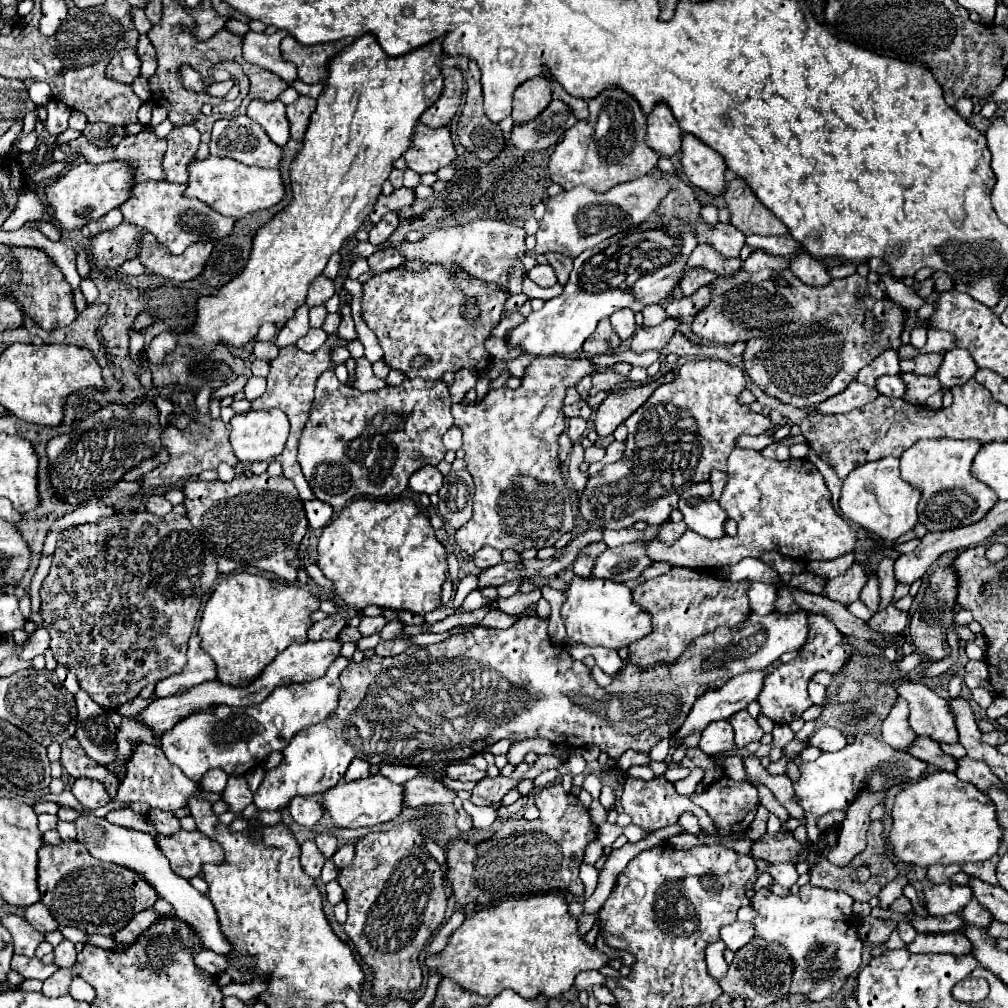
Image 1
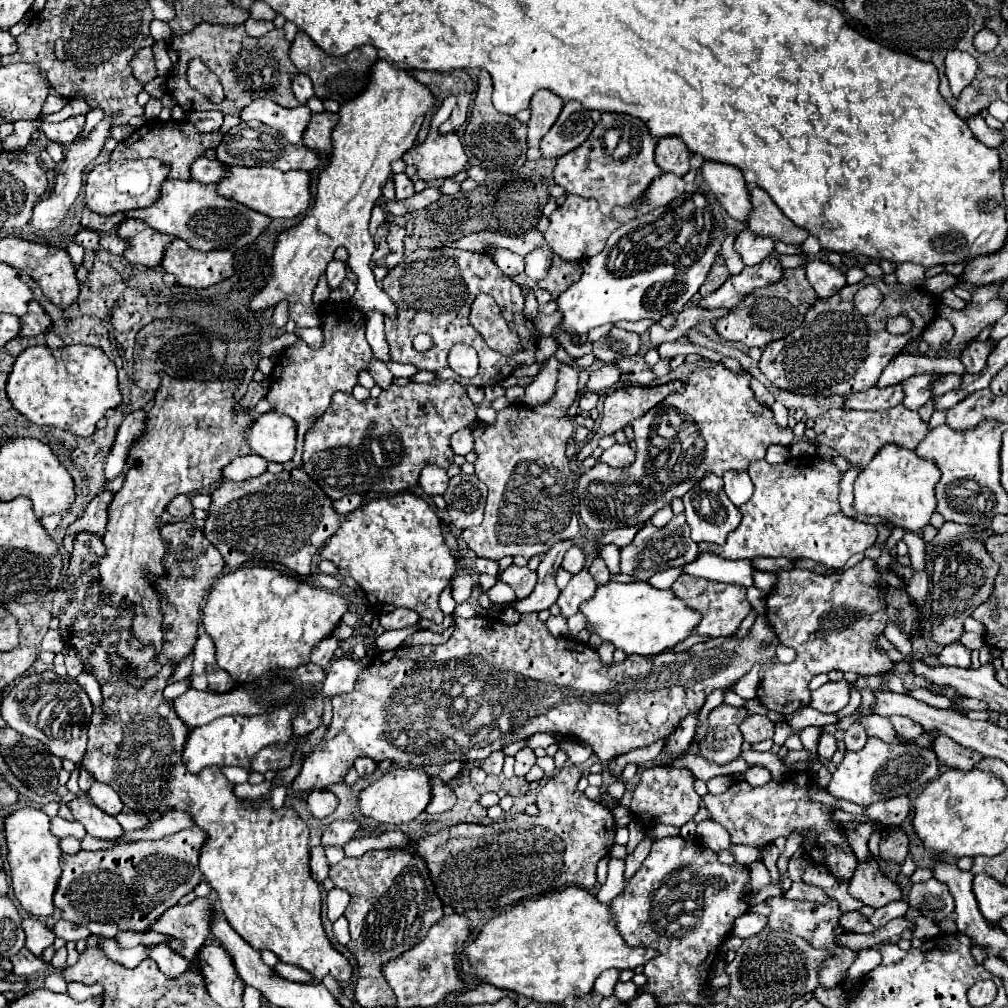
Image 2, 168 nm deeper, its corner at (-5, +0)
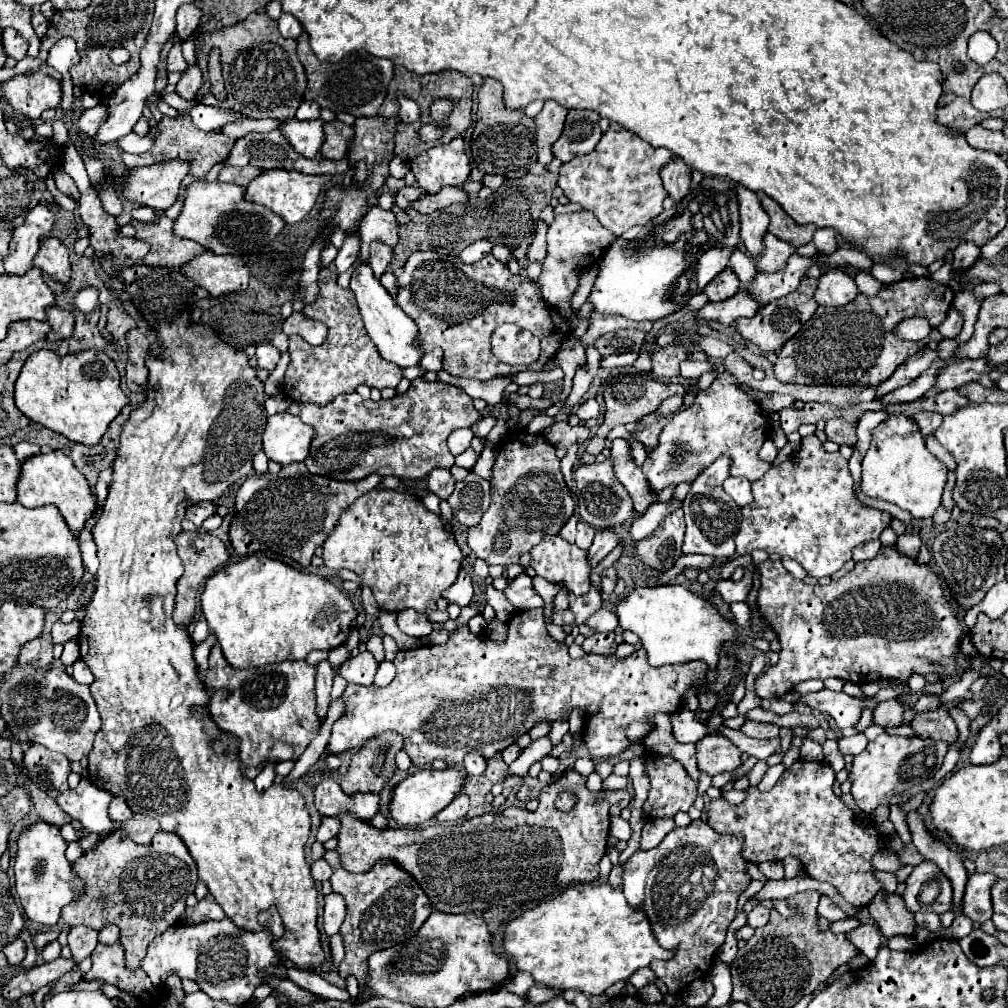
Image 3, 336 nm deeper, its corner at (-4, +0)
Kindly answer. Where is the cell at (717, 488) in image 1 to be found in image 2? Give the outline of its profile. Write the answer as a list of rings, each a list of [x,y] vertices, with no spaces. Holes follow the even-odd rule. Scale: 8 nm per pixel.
[[[725,472],[723,482],[725,482],[725,494],[735,506],[745,504],[753,494],[753,484],[747,472]]]

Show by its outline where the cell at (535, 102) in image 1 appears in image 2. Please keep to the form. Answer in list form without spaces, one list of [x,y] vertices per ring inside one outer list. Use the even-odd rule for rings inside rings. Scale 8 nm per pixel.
[[[539,90],[531,98],[529,108],[531,108],[531,120],[527,122],[527,142],[529,146],[539,148],[541,136],[553,126],[553,122],[561,112],[563,100],[551,90]]]

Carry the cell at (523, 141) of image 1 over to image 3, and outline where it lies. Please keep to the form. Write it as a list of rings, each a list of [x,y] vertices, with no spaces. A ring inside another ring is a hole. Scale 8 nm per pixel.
[[[570,110],[566,128],[554,144],[554,156],[562,162],[568,162],[574,156],[590,154],[602,136],[598,122],[600,116],[594,110]]]

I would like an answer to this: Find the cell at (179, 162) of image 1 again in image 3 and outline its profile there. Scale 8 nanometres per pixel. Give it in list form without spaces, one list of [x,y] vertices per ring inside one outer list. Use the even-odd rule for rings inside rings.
[[[244,166],[244,168],[222,168],[220,172],[220,180],[222,182],[232,182],[238,186],[248,186],[256,176],[260,176],[264,172],[264,168],[256,168],[256,166]]]

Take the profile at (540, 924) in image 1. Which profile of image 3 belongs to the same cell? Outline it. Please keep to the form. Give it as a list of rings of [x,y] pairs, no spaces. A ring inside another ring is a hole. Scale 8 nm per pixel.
[[[608,882],[570,886],[550,902],[526,910],[520,918],[508,922],[504,930],[504,950],[518,970],[532,974],[536,984],[562,990],[580,990],[588,996],[604,994],[606,988],[618,980],[628,980],[636,970],[650,966],[652,960],[670,960],[674,954],[658,944],[646,914],[634,910],[626,902],[622,888],[612,888]]]

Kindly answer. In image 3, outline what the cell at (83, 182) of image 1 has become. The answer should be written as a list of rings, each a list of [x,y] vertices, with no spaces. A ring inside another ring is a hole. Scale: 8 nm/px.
[[[170,160],[146,168],[134,168],[124,180],[124,196],[154,210],[168,210],[176,198],[180,182],[188,176],[190,162]]]

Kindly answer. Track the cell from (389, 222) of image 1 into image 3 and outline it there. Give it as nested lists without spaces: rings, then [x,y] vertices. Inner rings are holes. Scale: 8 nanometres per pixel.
[[[376,240],[370,244],[370,268],[374,270],[376,278],[380,278],[386,272],[390,258],[392,258],[392,250],[384,242]]]

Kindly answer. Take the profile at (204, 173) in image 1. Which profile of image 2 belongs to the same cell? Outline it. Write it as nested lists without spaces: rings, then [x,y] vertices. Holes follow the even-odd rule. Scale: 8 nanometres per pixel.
[[[225,166],[225,176],[217,182],[217,194],[231,198],[269,218],[291,218],[303,214],[309,206],[309,172],[289,170],[281,172],[273,166]]]

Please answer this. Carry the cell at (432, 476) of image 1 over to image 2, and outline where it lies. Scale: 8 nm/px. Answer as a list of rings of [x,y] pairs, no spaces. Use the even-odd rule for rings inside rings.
[[[427,466],[419,478],[419,486],[429,496],[443,494],[447,490],[447,482],[449,482],[449,476],[447,476],[445,468],[437,468],[437,466]]]

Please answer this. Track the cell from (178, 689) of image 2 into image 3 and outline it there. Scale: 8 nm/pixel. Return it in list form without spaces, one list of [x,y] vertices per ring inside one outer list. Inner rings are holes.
[[[210,632],[210,636],[208,636],[204,642],[200,642],[200,644],[196,646],[196,650],[194,650],[194,658],[196,658],[196,662],[198,662],[198,672],[200,672],[200,676],[204,676],[206,668],[208,668],[208,654],[210,654],[212,644],[216,644],[216,636]]]

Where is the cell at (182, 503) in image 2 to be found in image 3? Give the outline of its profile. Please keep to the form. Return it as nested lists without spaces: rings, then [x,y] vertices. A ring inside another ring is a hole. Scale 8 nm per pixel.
[[[202,502],[202,504],[198,504],[198,506],[192,506],[192,508],[188,508],[188,520],[190,522],[194,522],[194,526],[202,526],[202,522],[206,520],[206,518],[210,518],[210,516],[214,516],[216,514],[216,504],[214,502]]]

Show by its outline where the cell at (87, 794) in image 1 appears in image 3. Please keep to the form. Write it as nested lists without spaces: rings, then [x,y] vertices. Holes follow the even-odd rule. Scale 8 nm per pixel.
[[[116,796],[116,798],[112,800],[108,812],[110,812],[112,820],[116,820],[116,822],[126,822],[128,818],[132,818],[132,810],[128,808],[128,804],[126,804],[120,796]]]

